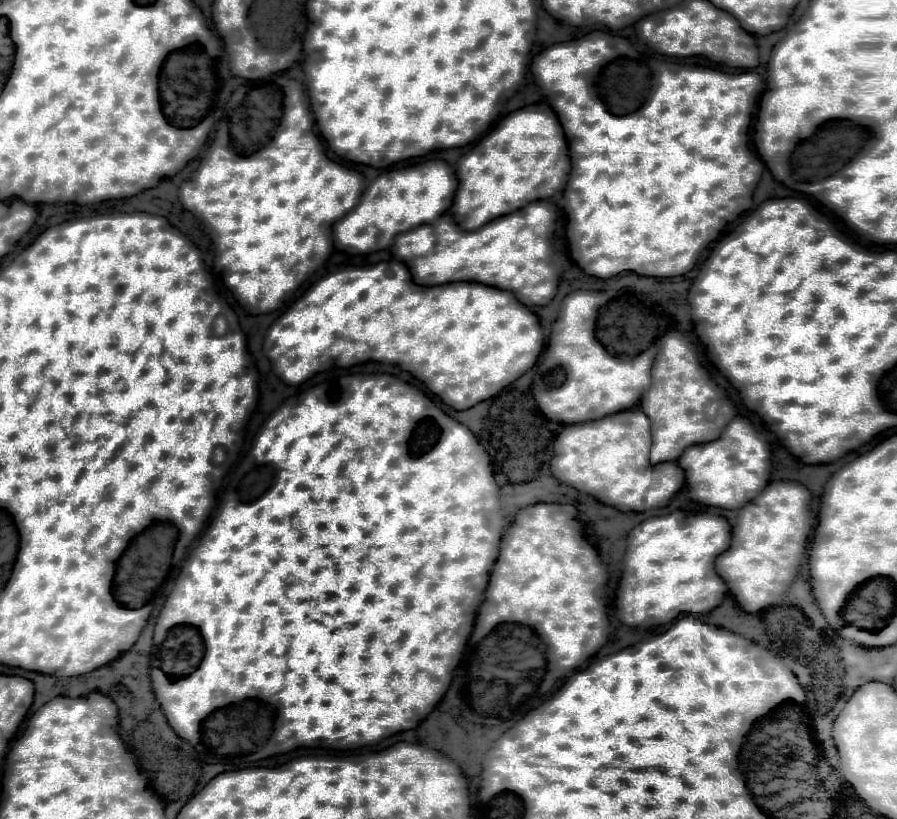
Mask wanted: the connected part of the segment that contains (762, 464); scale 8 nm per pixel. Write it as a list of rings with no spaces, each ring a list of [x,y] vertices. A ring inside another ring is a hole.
[[[737,418],[727,426],[719,440],[687,448],[679,456],[677,464],[685,472],[687,494],[693,502],[721,510],[737,510],[749,504],[767,486],[771,472],[769,454],[771,452],[763,436],[745,418]]]

